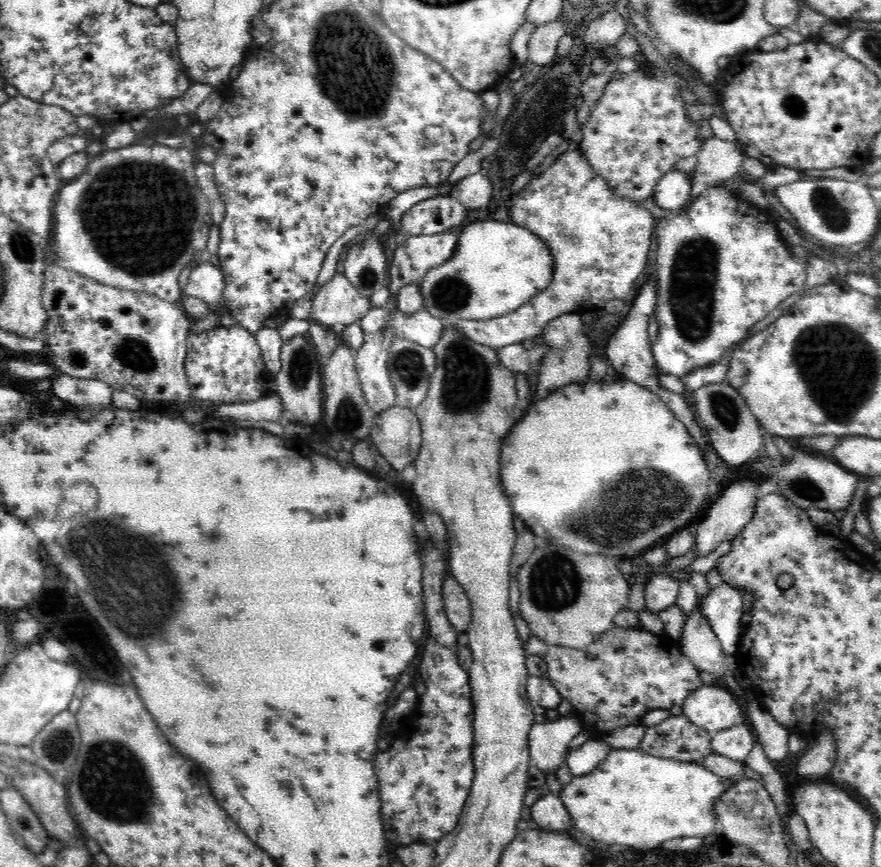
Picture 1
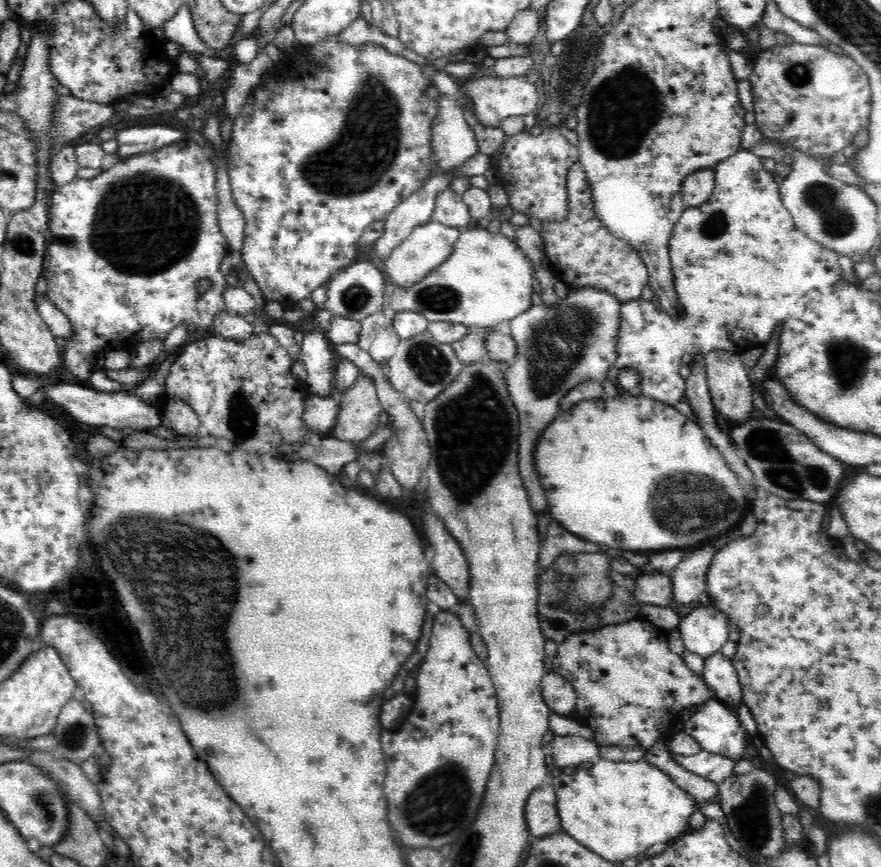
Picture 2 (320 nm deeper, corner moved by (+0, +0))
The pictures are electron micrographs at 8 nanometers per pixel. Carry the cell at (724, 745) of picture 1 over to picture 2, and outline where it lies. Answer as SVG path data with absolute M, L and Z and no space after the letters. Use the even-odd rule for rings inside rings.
M701 750L692 756L674 755L674 759L684 769L718 785L734 774L733 768L738 762L723 754L712 754L706 750Z

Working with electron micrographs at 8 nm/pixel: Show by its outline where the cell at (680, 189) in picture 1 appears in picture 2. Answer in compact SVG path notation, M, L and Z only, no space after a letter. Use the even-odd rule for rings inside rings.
M714 167L696 170L684 179L681 186L683 203L686 207L704 204L712 196L715 184Z

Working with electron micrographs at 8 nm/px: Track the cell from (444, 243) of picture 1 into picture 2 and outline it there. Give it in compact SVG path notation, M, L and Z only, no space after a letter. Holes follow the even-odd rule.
M432 220L414 228L409 237L405 238L404 242L401 242L384 261L389 278L396 282L395 287L408 290L420 283L422 279L440 267L445 259L449 258L459 236L460 232L456 227Z

